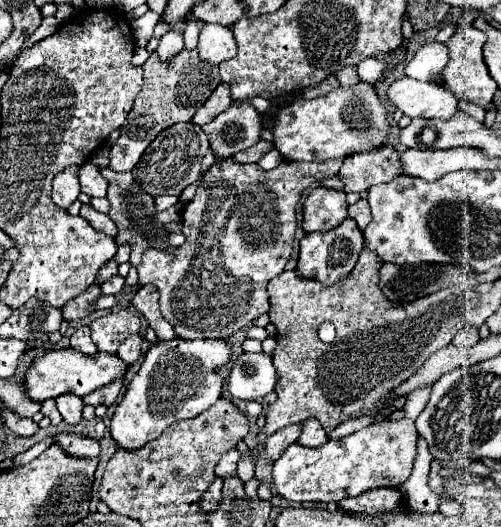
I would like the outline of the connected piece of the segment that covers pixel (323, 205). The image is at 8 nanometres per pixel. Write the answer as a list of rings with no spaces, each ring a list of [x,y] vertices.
[[[317,186],[309,192],[303,204],[303,230],[325,232],[341,224],[345,216],[347,216],[345,192]]]

